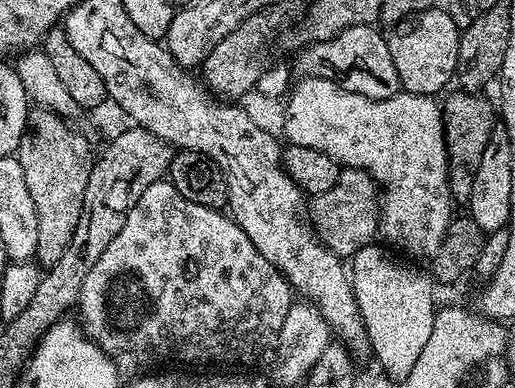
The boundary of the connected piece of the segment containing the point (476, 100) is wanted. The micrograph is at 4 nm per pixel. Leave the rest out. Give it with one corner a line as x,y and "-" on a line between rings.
463,89
443,100
444,139
448,142
448,184
452,190
452,198
456,201
466,201
470,197
470,189
474,189
474,173
478,173
478,165
482,162
482,153
486,150
486,141
490,141
490,133
497,130
498,111
492,108
492,103
480,93
469,93

